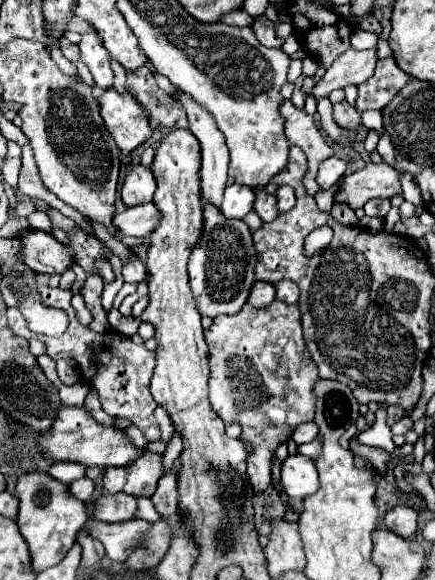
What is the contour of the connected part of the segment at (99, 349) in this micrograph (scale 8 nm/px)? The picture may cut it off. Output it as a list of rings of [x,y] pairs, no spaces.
[[[38,275],[38,289],[40,289],[40,295],[42,295],[42,303],[46,307],[62,309],[70,317],[68,329],[58,339],[40,337],[40,341],[44,341],[46,347],[48,347],[48,355],[54,361],[58,361],[58,359],[74,359],[78,363],[78,367],[80,367],[82,379],[88,385],[96,387],[96,391],[100,395],[102,409],[108,415],[130,419],[134,425],[138,425],[144,431],[148,441],[158,441],[160,439],[160,427],[158,427],[158,421],[154,417],[154,409],[158,405],[152,399],[150,387],[148,387],[150,379],[154,375],[154,367],[156,367],[156,353],[148,351],[144,345],[132,343],[122,333],[106,331],[106,333],[98,335],[98,333],[90,331],[90,327],[80,325],[80,321],[76,319],[74,309],[70,305],[72,293],[62,291],[62,289],[50,289],[48,287],[48,275]]]

